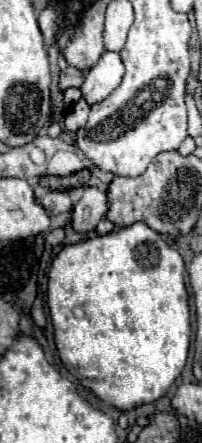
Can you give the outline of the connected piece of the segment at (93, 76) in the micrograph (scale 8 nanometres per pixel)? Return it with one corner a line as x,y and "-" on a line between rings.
106,52
94,68
86,72
86,80
82,84
82,96
92,106
102,102
112,90
116,90
122,82
124,64
118,52

